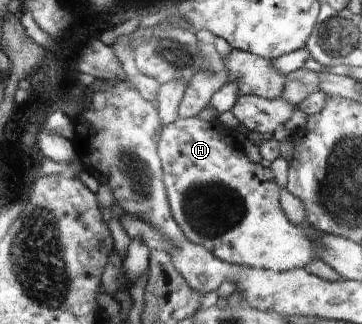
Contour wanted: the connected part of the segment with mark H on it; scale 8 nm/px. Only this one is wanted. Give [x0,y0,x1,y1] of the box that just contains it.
[158,116,319,272]

